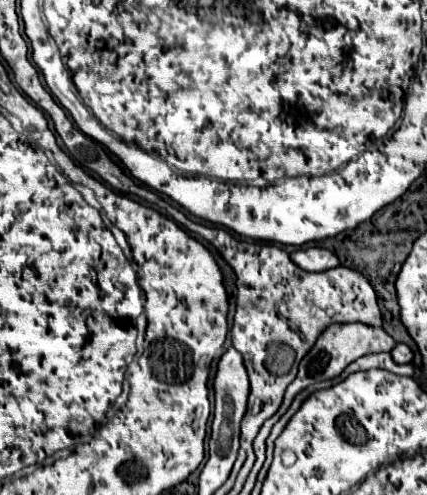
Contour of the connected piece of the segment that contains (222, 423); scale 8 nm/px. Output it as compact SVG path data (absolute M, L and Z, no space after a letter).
M229 347L219 363L217 363L217 373L213 379L213 389L215 389L215 411L213 411L213 423L211 423L211 441L209 441L209 459L199 475L199 479L211 479L213 475L221 477L221 471L205 471L205 469L223 469L225 475L229 477L231 467L237 459L239 451L239 423L243 419L243 411L247 407L247 395L249 395L249 377L241 359L241 353Z

